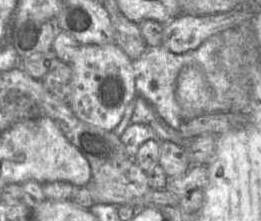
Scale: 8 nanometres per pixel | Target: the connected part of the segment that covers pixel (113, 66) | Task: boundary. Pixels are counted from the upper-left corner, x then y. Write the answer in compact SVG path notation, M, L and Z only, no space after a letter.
M116 44L81 45L70 64L72 90L70 108L83 122L107 131L120 123L127 105L136 98L133 60Z

